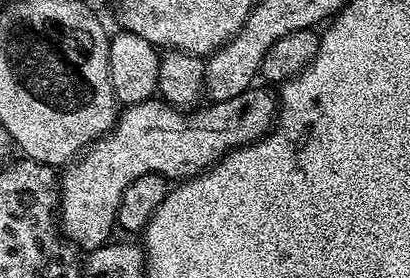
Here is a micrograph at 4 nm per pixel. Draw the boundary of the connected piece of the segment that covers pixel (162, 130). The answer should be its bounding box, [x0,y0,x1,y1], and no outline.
[60,87,279,250]

